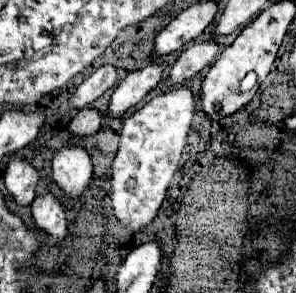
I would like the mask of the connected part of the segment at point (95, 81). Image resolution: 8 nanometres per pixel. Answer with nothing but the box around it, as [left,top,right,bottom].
[71,64,119,110]

